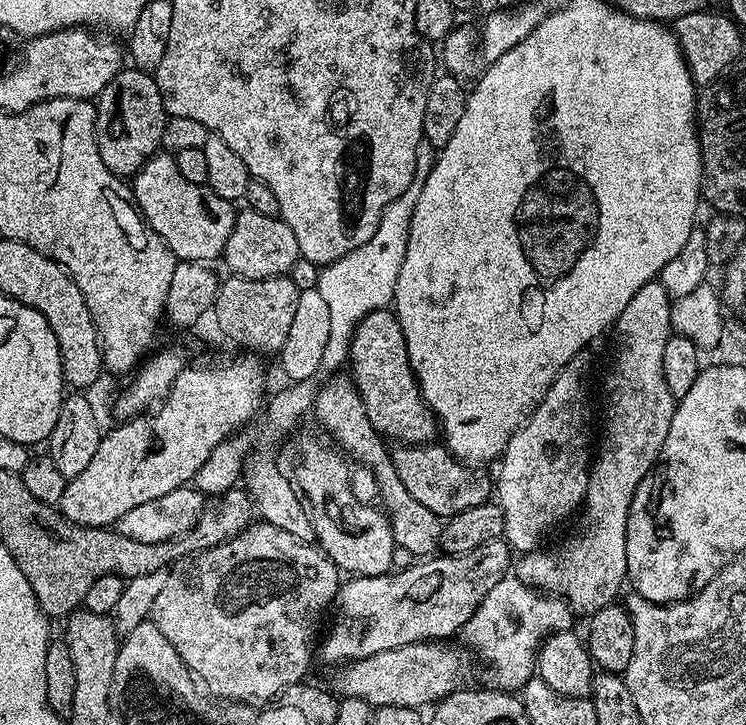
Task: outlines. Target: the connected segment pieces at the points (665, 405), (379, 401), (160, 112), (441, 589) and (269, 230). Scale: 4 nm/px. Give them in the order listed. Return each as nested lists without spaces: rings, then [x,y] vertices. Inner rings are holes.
[[[654,279],[646,286],[642,286],[642,290],[638,290],[638,294],[634,294],[634,298],[630,298],[630,303],[626,306],[626,310],[622,310],[622,314],[616,320],[614,325],[614,333],[616,332],[616,361],[612,364],[612,373],[608,376],[604,388],[608,391],[608,405],[604,408],[604,437],[599,437],[598,448],[600,444],[600,453],[595,453],[594,459],[590,464],[588,474],[588,493],[584,496],[582,505],[582,513],[584,512],[584,532],[580,532],[577,536],[572,536],[569,540],[564,540],[561,544],[556,544],[553,548],[541,546],[535,552],[526,552],[519,557],[518,563],[515,565],[515,575],[519,576],[529,588],[539,590],[544,594],[558,596],[567,602],[573,610],[573,613],[580,614],[584,612],[585,617],[593,616],[598,610],[602,610],[607,604],[613,603],[617,599],[616,595],[620,592],[620,587],[625,587],[628,578],[628,567],[626,566],[626,522],[630,518],[630,506],[634,502],[634,494],[638,490],[638,486],[642,482],[642,478],[646,478],[646,474],[651,472],[656,465],[656,459],[660,457],[662,446],[666,442],[666,434],[670,434],[670,422],[676,413],[677,397],[670,394],[670,390],[666,386],[666,374],[662,374],[662,353],[666,342],[670,335],[672,323],[670,322],[670,310],[672,309],[668,291],[662,287],[659,279]]]
[[[379,308],[358,322],[348,346],[347,363],[350,368],[352,364],[350,379],[362,398],[362,406],[366,406],[366,414],[381,437],[413,446],[431,444],[437,439],[436,413],[420,396],[420,385],[408,361],[402,326],[395,311]]]
[[[134,66],[120,70],[95,101],[95,141],[98,154],[116,176],[134,176],[161,149],[167,112],[155,77]]]
[[[501,538],[498,540],[491,540],[490,542],[482,542],[482,546],[474,546],[474,550],[470,550],[466,554],[458,554],[457,556],[449,556],[447,554],[436,554],[431,558],[421,559],[415,562],[408,568],[400,571],[393,571],[391,574],[383,576],[357,576],[353,575],[351,578],[345,579],[340,585],[334,599],[334,612],[336,608],[336,617],[332,620],[332,629],[328,632],[328,637],[319,645],[318,652],[324,655],[324,660],[331,666],[343,666],[354,660],[361,660],[362,658],[370,658],[370,654],[382,654],[382,650],[390,650],[398,646],[410,646],[411,644],[423,644],[425,642],[444,642],[452,636],[461,631],[464,623],[471,618],[474,610],[478,608],[482,602],[482,598],[486,598],[486,594],[490,594],[490,590],[494,590],[494,586],[498,586],[498,582],[502,582],[504,576],[509,575],[510,569],[514,564],[514,553],[508,547],[508,541]]]
[[[250,207],[237,211],[234,230],[230,230],[230,238],[226,238],[222,257],[223,263],[228,263],[229,273],[251,280],[265,280],[285,275],[298,259],[301,259],[298,238],[294,238],[294,230],[290,230],[279,216],[258,214],[258,210]]]

